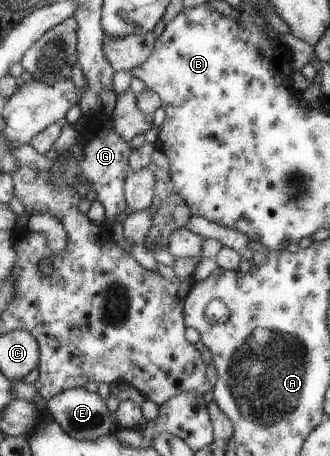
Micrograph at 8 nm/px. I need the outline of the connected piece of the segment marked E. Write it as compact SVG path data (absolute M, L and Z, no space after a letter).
M69 388L69 390L59 392L57 396L46 400L46 404L53 418L72 438L95 440L95 438L105 436L107 432L116 428L114 417L109 415L109 411L104 406L103 398L84 388Z

